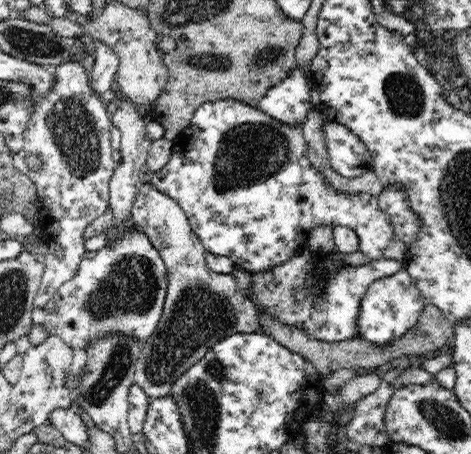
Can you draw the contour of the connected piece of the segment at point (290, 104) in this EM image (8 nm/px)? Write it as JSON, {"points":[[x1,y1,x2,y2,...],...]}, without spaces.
{"points":[[297,66,286,79,271,87,256,106,279,123,301,127,313,109,312,96,308,74]]}

